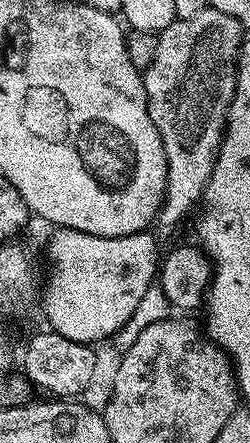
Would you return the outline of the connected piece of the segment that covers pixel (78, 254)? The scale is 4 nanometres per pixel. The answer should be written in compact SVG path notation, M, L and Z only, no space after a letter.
M63 227L53 232L50 239L50 276L45 276L40 304L46 310L49 330L87 345L98 345L101 339L109 340L130 319L130 312L140 305L140 297L155 286L160 251L150 233L124 237L100 237L83 231Z

